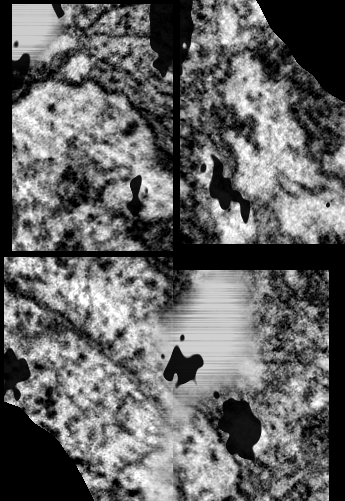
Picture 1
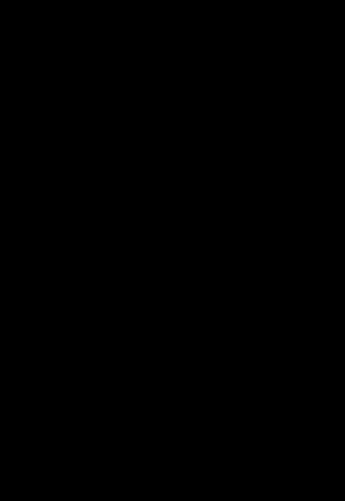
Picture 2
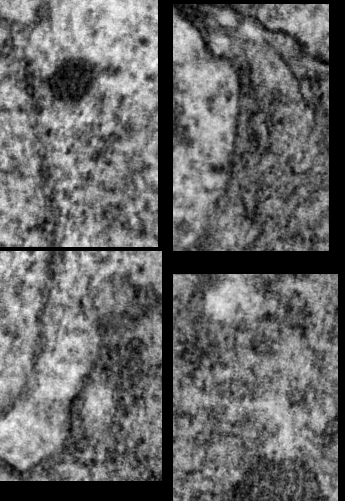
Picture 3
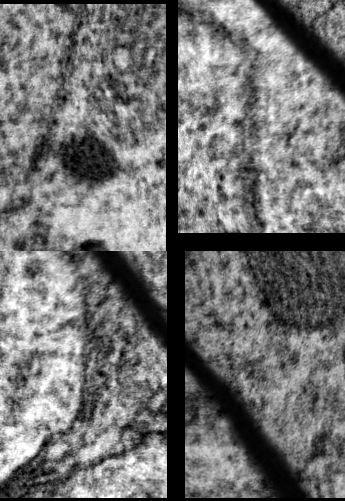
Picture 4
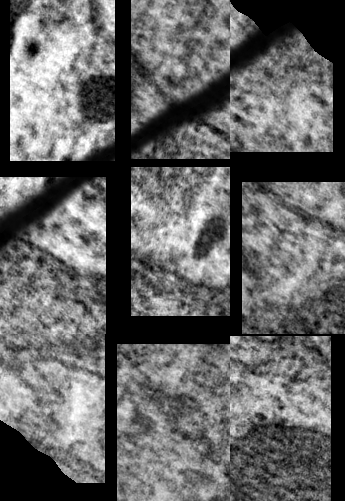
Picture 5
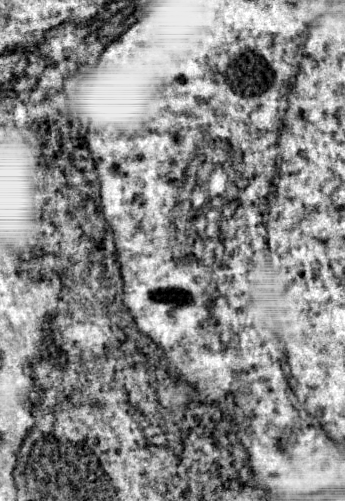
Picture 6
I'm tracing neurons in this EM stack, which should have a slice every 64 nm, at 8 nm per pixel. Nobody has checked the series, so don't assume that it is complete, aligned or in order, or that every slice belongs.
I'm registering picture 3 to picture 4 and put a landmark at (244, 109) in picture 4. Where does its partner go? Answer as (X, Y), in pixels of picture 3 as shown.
(40, 331)

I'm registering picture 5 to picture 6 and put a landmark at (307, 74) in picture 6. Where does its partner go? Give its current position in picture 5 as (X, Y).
(139, 49)

